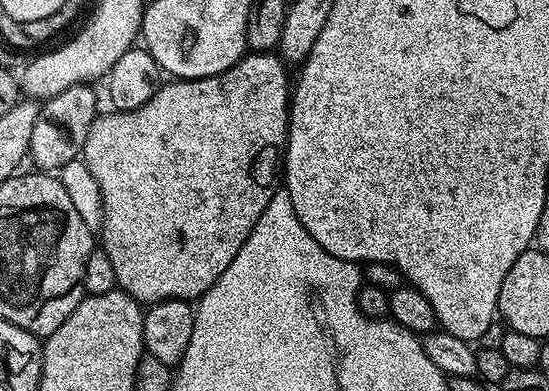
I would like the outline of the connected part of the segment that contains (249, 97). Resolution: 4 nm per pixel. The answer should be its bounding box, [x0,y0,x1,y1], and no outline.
[81,53,289,305]

